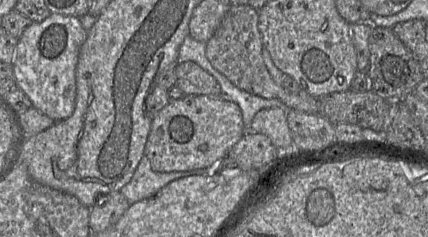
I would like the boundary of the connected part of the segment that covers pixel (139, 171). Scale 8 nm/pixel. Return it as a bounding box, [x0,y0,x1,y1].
[120,157,214,204]

